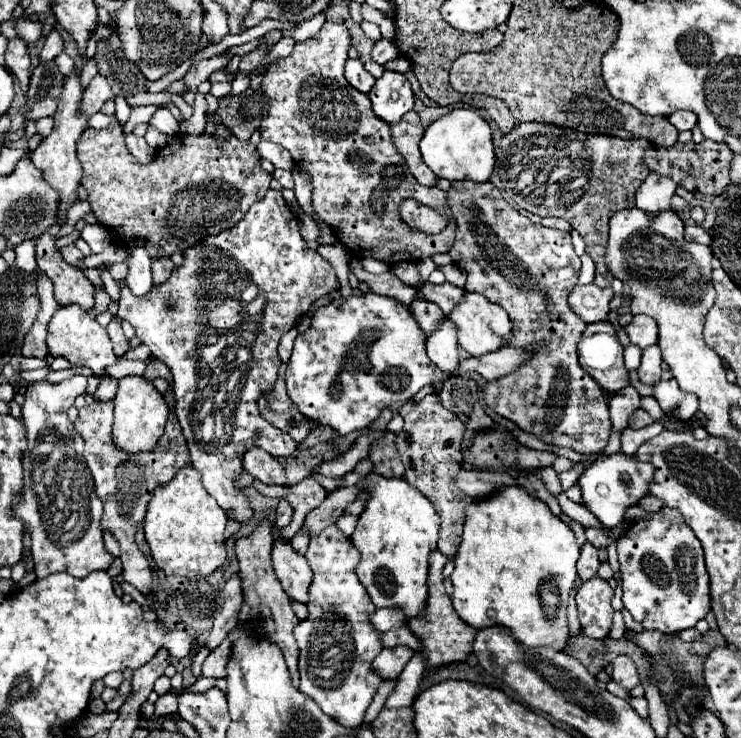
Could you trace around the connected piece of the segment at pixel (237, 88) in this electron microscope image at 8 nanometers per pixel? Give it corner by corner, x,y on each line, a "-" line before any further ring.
238,72
234,82
232,82
232,94
242,94
250,86
250,74
248,72

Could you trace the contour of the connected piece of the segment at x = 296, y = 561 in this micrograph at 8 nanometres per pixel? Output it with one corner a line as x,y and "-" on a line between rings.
276,540
272,548
272,566
286,596
294,602
308,604
308,588
312,580
312,570
306,558
296,554
290,542

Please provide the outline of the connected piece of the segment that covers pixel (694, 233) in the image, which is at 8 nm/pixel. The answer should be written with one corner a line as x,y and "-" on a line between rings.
686,222
684,224
684,238
688,242
698,242
698,244
710,244
710,234
700,226
700,224
694,224
694,222

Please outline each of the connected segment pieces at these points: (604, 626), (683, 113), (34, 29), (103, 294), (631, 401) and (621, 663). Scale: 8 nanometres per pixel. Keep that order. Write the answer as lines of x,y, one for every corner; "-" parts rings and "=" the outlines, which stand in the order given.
592,578
584,582
576,592
578,618
582,624
582,634
594,640
604,640
612,628
612,596
614,590
602,578
=
676,110
668,116
668,120
676,130
692,130
696,126
696,114
690,110
=
22,18
16,22
16,32
20,32
20,38
28,44
28,48
34,48
42,34
42,24
38,20
=
98,290
96,292
96,306
94,306
94,314
98,316
98,314
102,314
102,312
106,312
108,310
108,306
110,306
110,296
108,296
108,292
106,290
=
626,386
614,398
610,400
610,416
612,416
612,426
616,430
624,430
628,424
628,416
640,408
640,394
632,388
=
628,656
614,658
614,662
612,662
612,680
618,682
620,686
628,688
628,690
632,690
634,686
640,684
638,670
636,670
634,662

